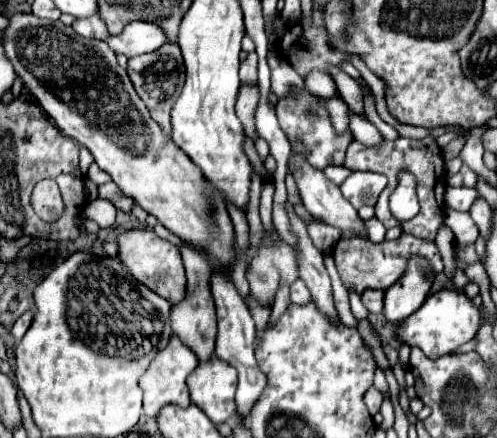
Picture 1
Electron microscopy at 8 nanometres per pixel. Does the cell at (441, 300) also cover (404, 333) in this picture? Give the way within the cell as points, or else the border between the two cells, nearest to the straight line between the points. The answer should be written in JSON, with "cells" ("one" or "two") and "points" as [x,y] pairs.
{"cells":"one","points":[[428,319]]}

